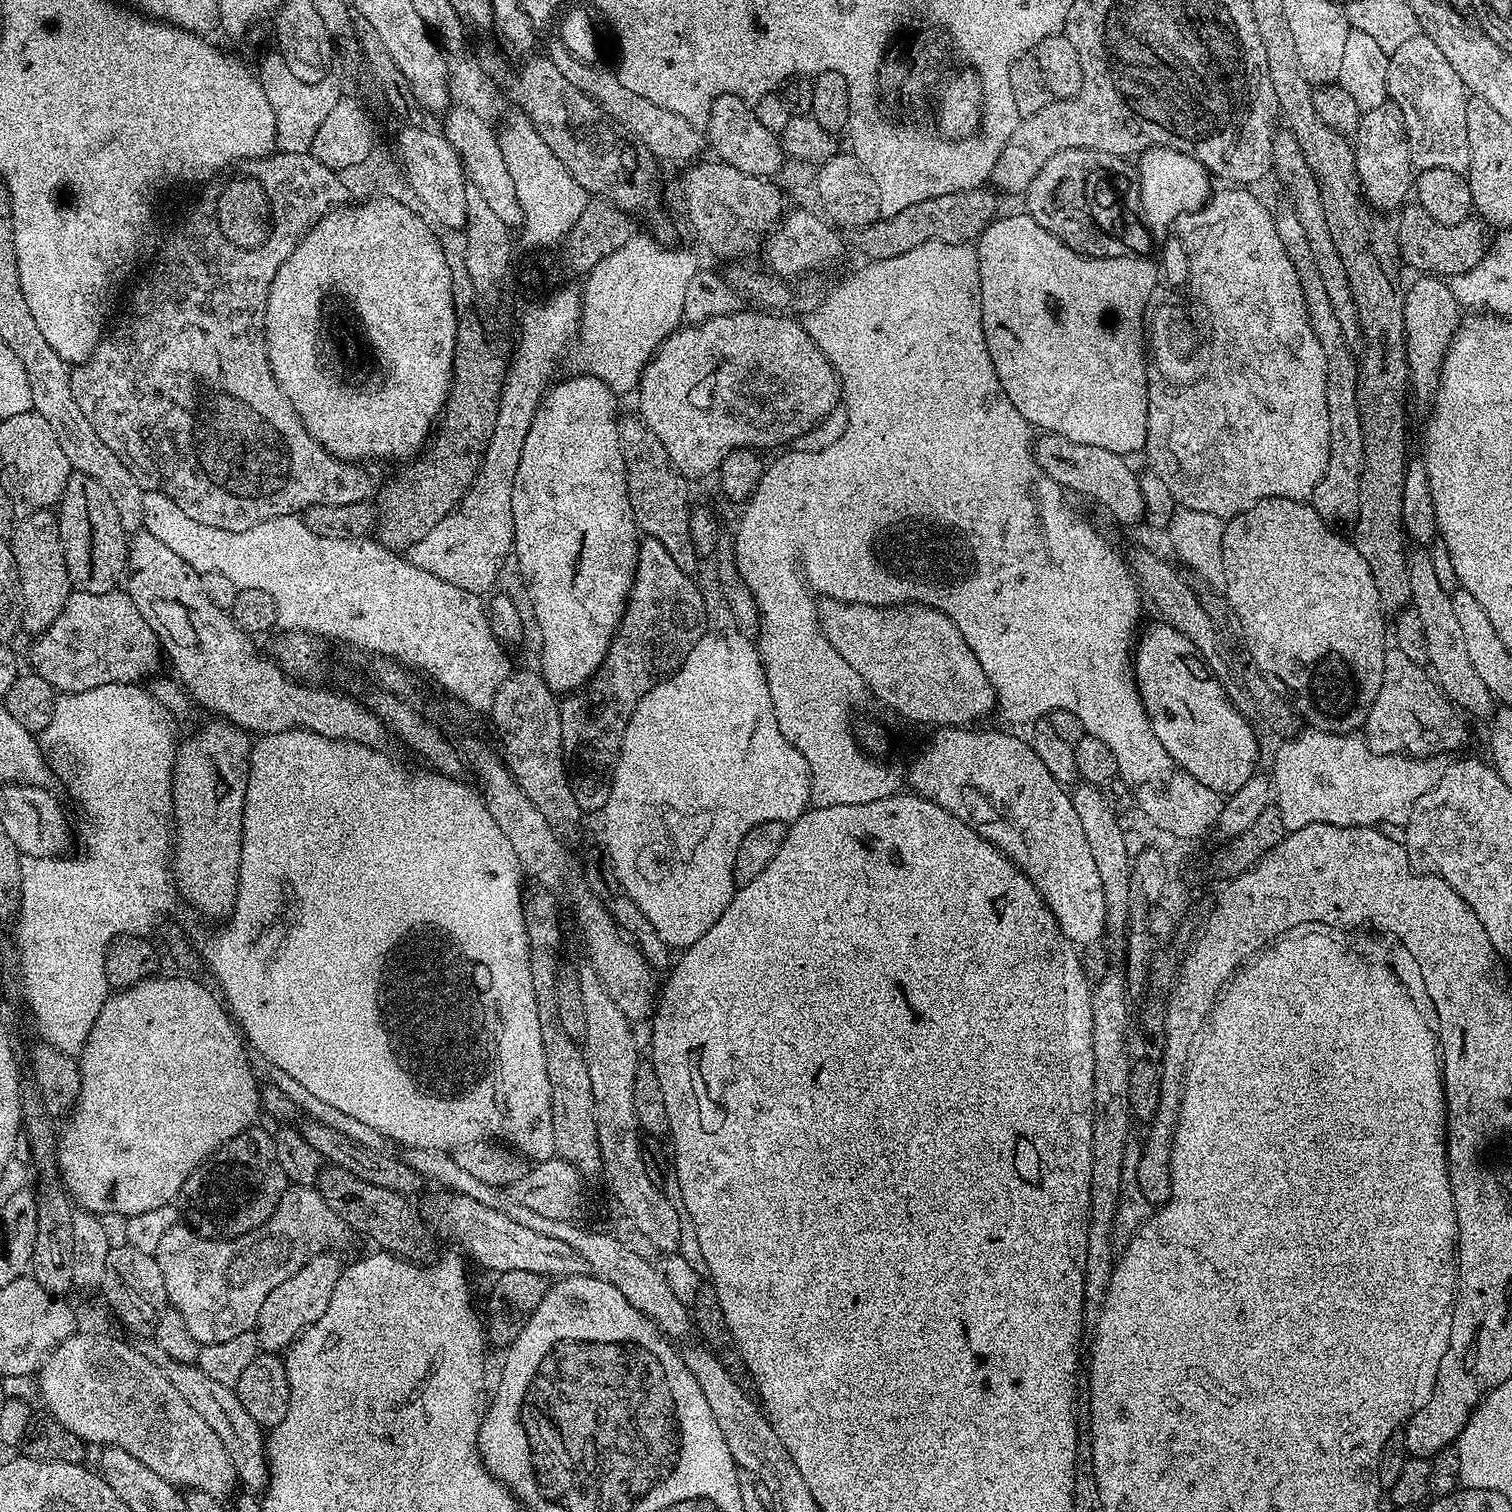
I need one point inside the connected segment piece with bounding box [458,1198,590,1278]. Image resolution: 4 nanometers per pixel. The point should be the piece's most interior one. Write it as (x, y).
(498, 1243)

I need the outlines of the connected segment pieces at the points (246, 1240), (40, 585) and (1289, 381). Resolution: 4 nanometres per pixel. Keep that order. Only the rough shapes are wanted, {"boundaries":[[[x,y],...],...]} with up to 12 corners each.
{"boundaries":[[[292,1184],[264,1226],[211,1240],[177,1222],[155,1258],[199,1345],[253,1331],[266,1294],[335,1249],[346,1225]],[[57,513],[17,519],[10,543],[31,634],[74,591]],[[1244,186],[1176,219],[1143,455],[1223,522],[1311,501],[1328,359]]]}

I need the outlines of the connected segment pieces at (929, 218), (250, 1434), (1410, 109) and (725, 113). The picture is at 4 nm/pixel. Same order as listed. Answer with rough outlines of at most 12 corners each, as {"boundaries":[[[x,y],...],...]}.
{"boundaries":[[[985,186],[926,198],[859,229],[869,261],[922,242],[972,244],[997,219]],[[165,1359],[166,1378],[222,1438],[239,1483],[268,1487],[264,1432],[235,1387]],[[1430,38],[1388,57],[1416,170],[1467,173],[1470,93]],[[722,94],[706,140],[723,163],[760,176],[780,164],[777,133]]]}

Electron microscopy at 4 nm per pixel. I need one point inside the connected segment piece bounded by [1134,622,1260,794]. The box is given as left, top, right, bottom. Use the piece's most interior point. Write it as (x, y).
(1205, 735)

